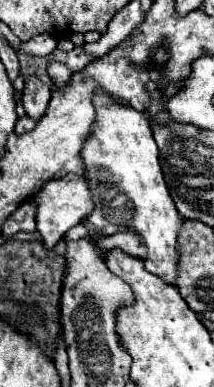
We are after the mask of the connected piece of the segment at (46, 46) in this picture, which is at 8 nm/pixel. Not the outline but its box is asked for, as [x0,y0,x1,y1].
[20,33,57,57]

